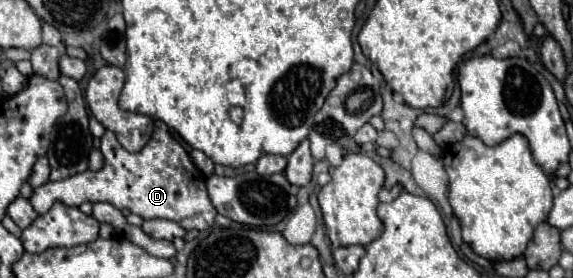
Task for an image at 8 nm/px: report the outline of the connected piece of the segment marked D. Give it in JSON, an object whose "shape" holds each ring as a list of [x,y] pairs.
{"shape":[[[155,121],[151,141],[137,153],[125,151],[111,131],[101,137],[101,153],[105,165],[101,171],[85,171],[63,181],[49,181],[35,189],[29,201],[37,213],[43,215],[61,201],[67,207],[79,207],[81,203],[111,203],[117,209],[129,209],[143,219],[171,219],[185,231],[209,229],[217,215],[205,187],[203,173],[193,165],[183,145],[171,137],[169,127],[163,121]]]}

